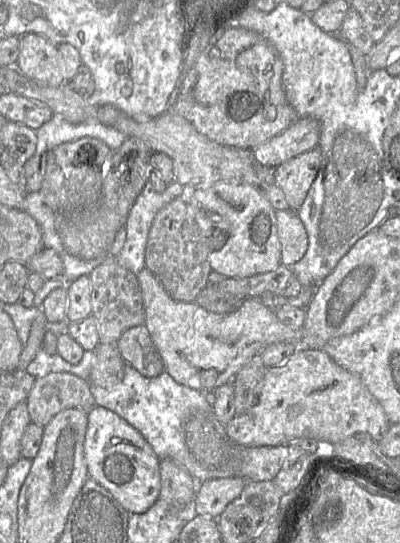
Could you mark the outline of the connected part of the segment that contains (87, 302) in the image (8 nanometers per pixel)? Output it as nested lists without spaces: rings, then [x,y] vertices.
[[[83,275],[68,282],[68,305],[66,320],[79,322],[92,315],[91,307],[91,283],[88,275]]]

